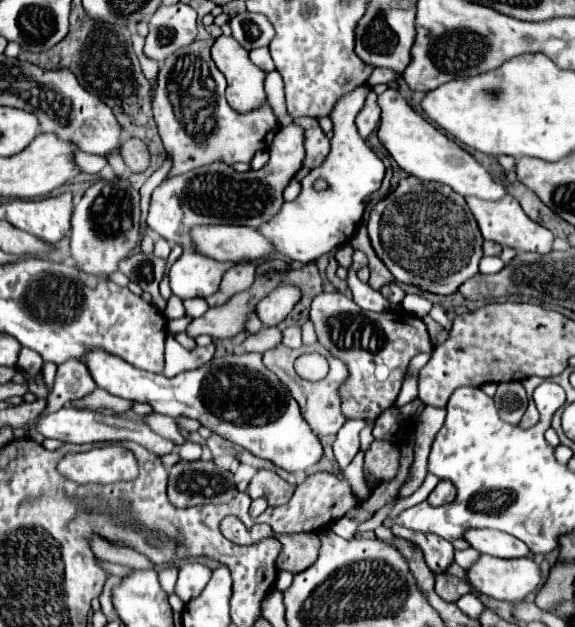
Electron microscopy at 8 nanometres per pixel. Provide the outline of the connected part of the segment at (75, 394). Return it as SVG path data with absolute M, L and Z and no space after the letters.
M77 360L63 362L61 366L57 366L57 376L55 376L53 390L47 398L49 406L47 406L45 414L59 410L69 400L83 398L83 396L91 394L93 390L95 390L95 382L89 376L85 364L81 364Z

